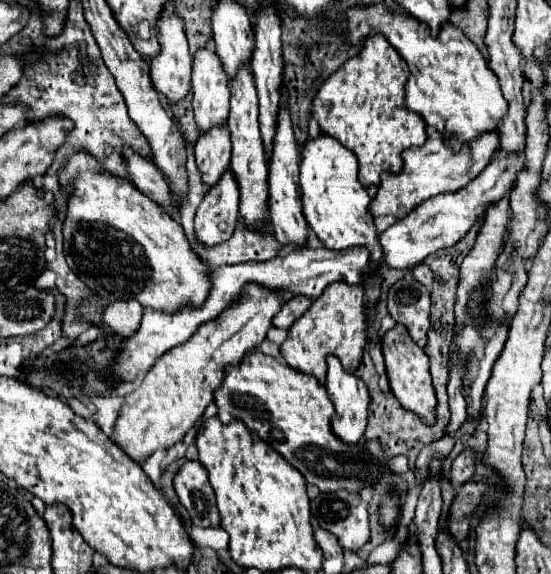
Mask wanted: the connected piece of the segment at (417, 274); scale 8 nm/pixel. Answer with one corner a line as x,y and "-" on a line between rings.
418,264
418,266
412,270
412,276
414,276
420,284
424,284
428,290
432,288
434,278
432,278
432,270
430,270
426,264

